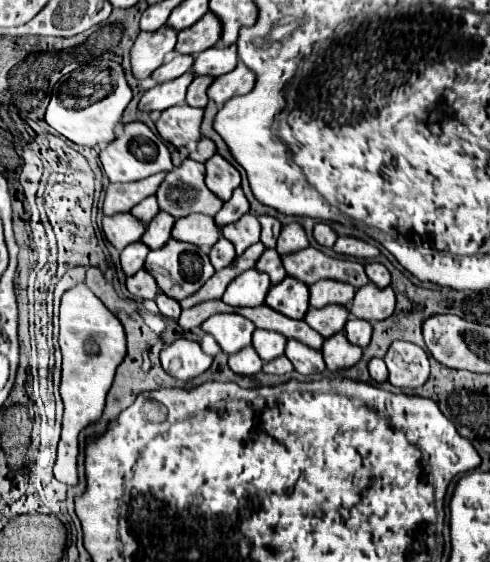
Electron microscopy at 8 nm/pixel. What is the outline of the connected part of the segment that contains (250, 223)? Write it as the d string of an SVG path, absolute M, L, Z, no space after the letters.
M244 214L236 224L228 224L228 228L222 228L222 236L234 244L236 254L240 256L248 246L260 240L260 222L252 214Z

